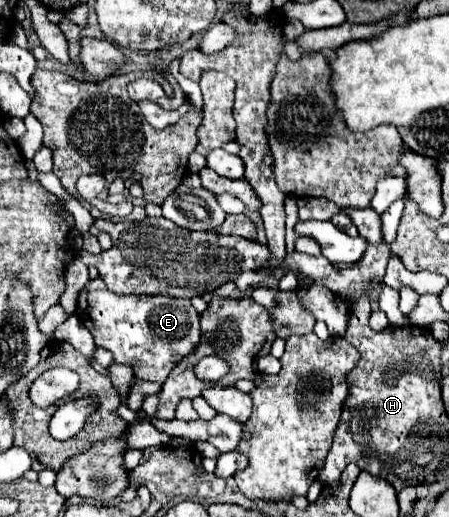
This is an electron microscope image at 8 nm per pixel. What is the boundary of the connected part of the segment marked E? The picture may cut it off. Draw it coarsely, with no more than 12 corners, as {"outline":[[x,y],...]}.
{"outline":[[90,279],[76,317],[134,377],[164,383],[200,341],[190,299]]}

